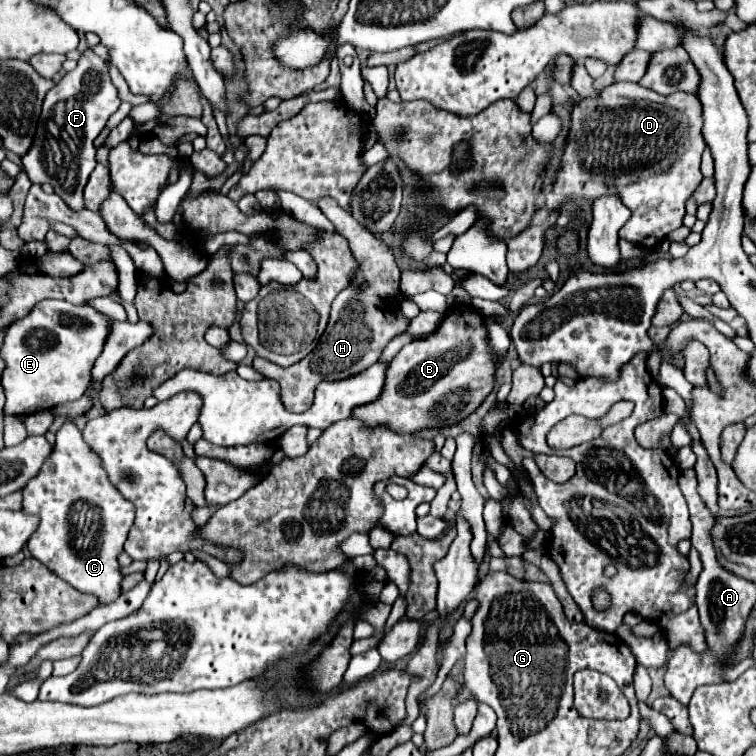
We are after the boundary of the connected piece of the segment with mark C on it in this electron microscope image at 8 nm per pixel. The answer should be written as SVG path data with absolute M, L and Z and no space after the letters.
M65 423L41 471L23 489L23 511L39 515L39 529L29 539L29 551L47 569L71 583L77 591L95 595L99 605L121 595L121 567L117 557L135 519L133 505L109 483L99 457L87 447L81 431Z

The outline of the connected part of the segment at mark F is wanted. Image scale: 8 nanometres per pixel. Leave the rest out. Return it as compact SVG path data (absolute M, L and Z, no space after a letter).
M91 49L83 53L79 65L47 93L41 109L41 119L29 151L21 157L23 169L33 183L49 183L55 193L71 207L83 209L83 187L95 169L95 137L105 127L111 113L121 105L113 87L107 65Z

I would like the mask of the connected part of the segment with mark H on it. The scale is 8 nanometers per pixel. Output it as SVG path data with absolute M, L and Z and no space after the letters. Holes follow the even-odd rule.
M319 199L317 201L323 215L337 227L339 235L343 235L349 241L349 247L355 255L355 259L361 263L357 277L351 281L347 289L343 289L331 307L331 317L325 333L321 335L317 347L299 363L283 369L267 359L255 357L253 367L263 373L265 377L275 379L281 385L281 397L287 403L289 411L303 413L313 403L315 387L321 381L337 381L337 379L349 379L349 375L359 375L373 363L377 363L381 351L389 343L391 337L403 333L409 325L409 319L405 319L395 307L393 301L385 303L383 295L393 295L399 291L399 267L395 263L395 255L389 245L373 237L371 231L365 231L357 219L353 219L347 211L341 211L341 207L335 203L335 199ZM361 323L369 329L369 343L365 343L365 335L361 335Z

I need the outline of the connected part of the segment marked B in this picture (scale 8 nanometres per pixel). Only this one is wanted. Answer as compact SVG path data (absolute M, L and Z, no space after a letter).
M463 305L455 317L451 313L427 337L405 345L391 361L385 387L373 403L353 411L351 419L361 419L365 429L387 427L395 433L417 433L443 425L457 425L469 417L493 391L497 365L489 345L489 331L483 315L471 305Z

